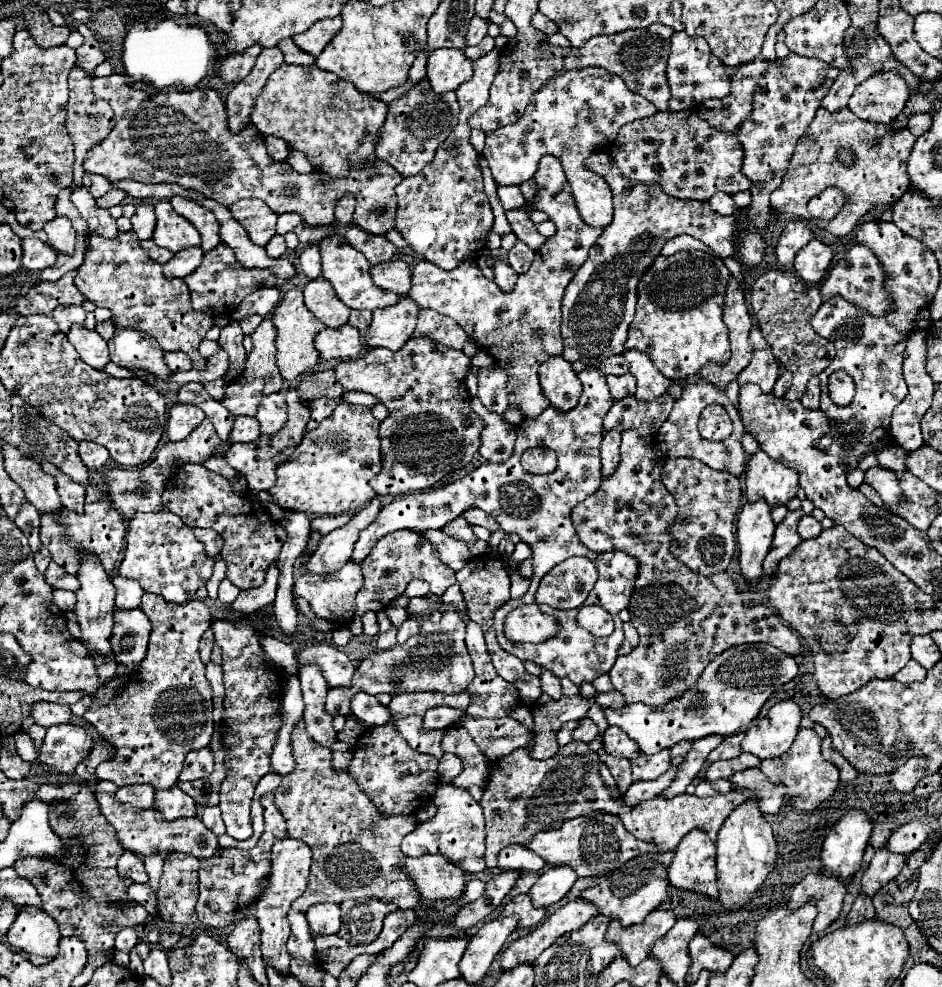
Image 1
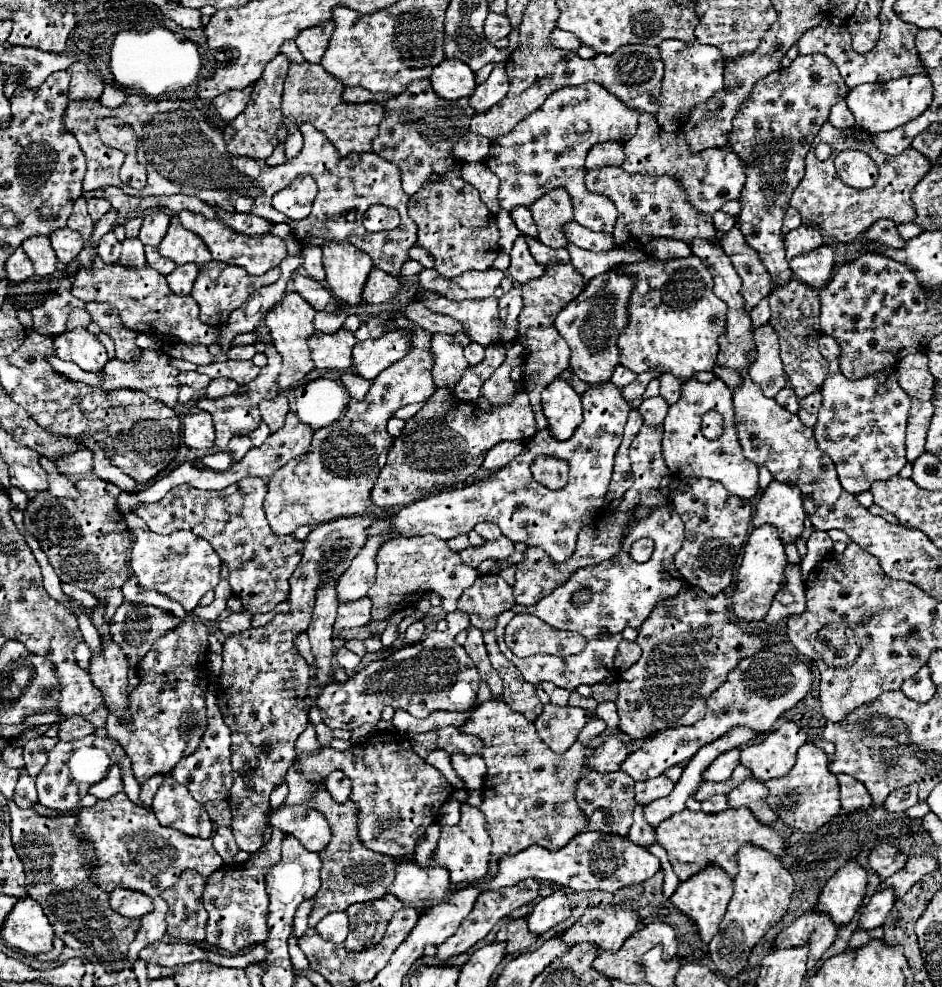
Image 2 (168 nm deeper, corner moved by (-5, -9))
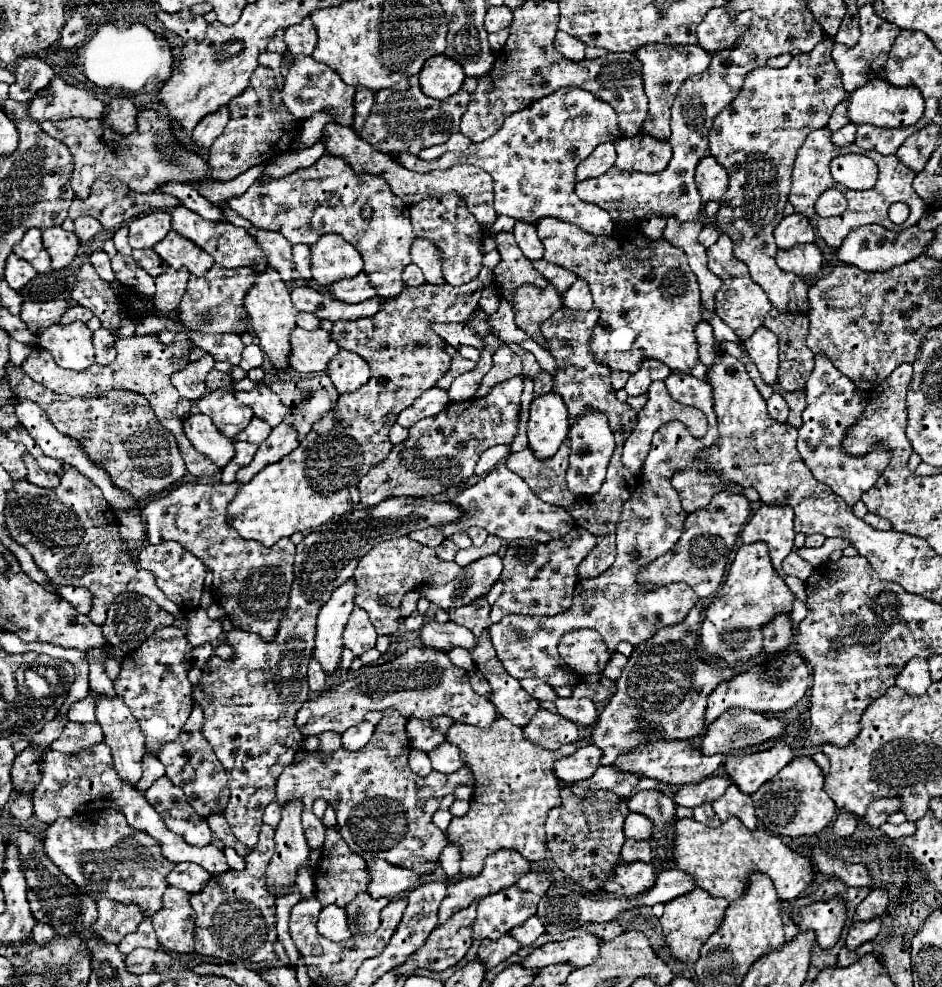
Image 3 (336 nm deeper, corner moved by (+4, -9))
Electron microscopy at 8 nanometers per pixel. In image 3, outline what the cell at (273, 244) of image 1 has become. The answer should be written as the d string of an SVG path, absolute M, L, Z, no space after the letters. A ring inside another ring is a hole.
M178 206L172 212L172 230L176 234L192 240L196 246L206 250L208 254L212 254L216 264L220 264L224 268L240 268L240 266L248 266L248 264L254 270L264 270L266 268L264 252L258 248L256 240L244 228L232 226L228 222L210 222L210 220L204 220L202 216L198 216L196 212L186 210L184 206Z

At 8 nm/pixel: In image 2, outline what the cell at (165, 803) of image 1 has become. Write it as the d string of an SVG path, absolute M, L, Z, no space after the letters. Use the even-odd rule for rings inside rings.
M167 776L157 790L151 810L161 826L179 830L183 834L209 838L213 832L213 822L205 808L171 776Z

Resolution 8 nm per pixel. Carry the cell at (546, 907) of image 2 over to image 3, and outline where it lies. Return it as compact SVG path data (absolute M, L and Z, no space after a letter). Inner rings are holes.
M532 916L530 920L526 920L524 924L512 928L512 932L510 932L510 936L516 938L522 946L530 946L540 934L544 934L544 924L540 922L538 916Z

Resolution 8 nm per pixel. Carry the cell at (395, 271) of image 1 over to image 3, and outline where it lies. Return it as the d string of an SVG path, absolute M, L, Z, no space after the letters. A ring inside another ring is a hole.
M360 272L358 276L350 278L350 280L340 280L338 284L332 284L328 286L328 292L340 300L340 302L350 302L350 304L356 304L356 302L364 302L372 296L376 296L376 290L372 288L368 276L364 272Z

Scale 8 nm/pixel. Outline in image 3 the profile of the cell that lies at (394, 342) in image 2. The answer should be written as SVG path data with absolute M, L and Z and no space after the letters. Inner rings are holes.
M340 350L328 362L326 374L330 376L330 382L334 384L338 394L346 394L358 390L370 378L370 368L364 362L364 358L356 356L354 352Z

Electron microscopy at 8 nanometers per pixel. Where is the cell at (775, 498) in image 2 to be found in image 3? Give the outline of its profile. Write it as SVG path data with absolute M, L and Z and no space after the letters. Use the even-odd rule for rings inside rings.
M762 504L758 512L750 518L750 522L742 530L742 542L764 542L770 550L774 570L784 578L786 572L782 570L782 560L794 548L794 526L792 526L794 512L788 506L766 506Z

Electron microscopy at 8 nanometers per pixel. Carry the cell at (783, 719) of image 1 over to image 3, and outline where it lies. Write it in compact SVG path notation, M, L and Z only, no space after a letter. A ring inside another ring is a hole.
M778 744L766 752L728 756L724 762L724 772L744 794L754 794L764 782L772 780L792 758L794 750L788 744Z

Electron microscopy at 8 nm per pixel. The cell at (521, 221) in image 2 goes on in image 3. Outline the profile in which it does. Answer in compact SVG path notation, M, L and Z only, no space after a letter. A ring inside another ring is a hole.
M518 222L516 228L514 228L514 236L516 236L516 242L518 242L520 250L524 252L524 256L528 260L542 260L544 246L542 246L542 242L536 234L536 228L532 224Z

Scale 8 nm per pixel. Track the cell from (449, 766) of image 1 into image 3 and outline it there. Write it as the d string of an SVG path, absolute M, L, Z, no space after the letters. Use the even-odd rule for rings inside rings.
M440 744L440 748L428 752L428 758L432 762L432 768L436 772L444 772L444 774L450 774L450 772L456 772L458 768L462 768L462 760L460 760L460 750L454 746L454 744Z

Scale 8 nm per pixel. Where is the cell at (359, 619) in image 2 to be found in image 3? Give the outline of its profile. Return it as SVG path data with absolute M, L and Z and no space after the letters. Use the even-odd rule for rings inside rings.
M356 606L346 624L346 630L344 630L344 646L350 648L354 652L354 656L360 656L366 650L376 646L376 638L378 638L378 634L376 634L368 614Z

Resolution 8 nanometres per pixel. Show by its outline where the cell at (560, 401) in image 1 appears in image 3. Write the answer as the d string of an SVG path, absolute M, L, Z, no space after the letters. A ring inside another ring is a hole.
M544 394L532 400L528 420L528 448L536 458L550 458L556 454L570 430L568 410L558 394Z

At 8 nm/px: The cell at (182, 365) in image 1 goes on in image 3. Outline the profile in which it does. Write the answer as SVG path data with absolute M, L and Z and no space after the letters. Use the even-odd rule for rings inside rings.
M206 354L202 360L190 362L186 368L178 370L172 376L172 384L176 386L180 396L188 398L188 400L200 400L200 396L206 394L206 384L204 384L206 374L210 372L210 368L214 364L212 356Z

